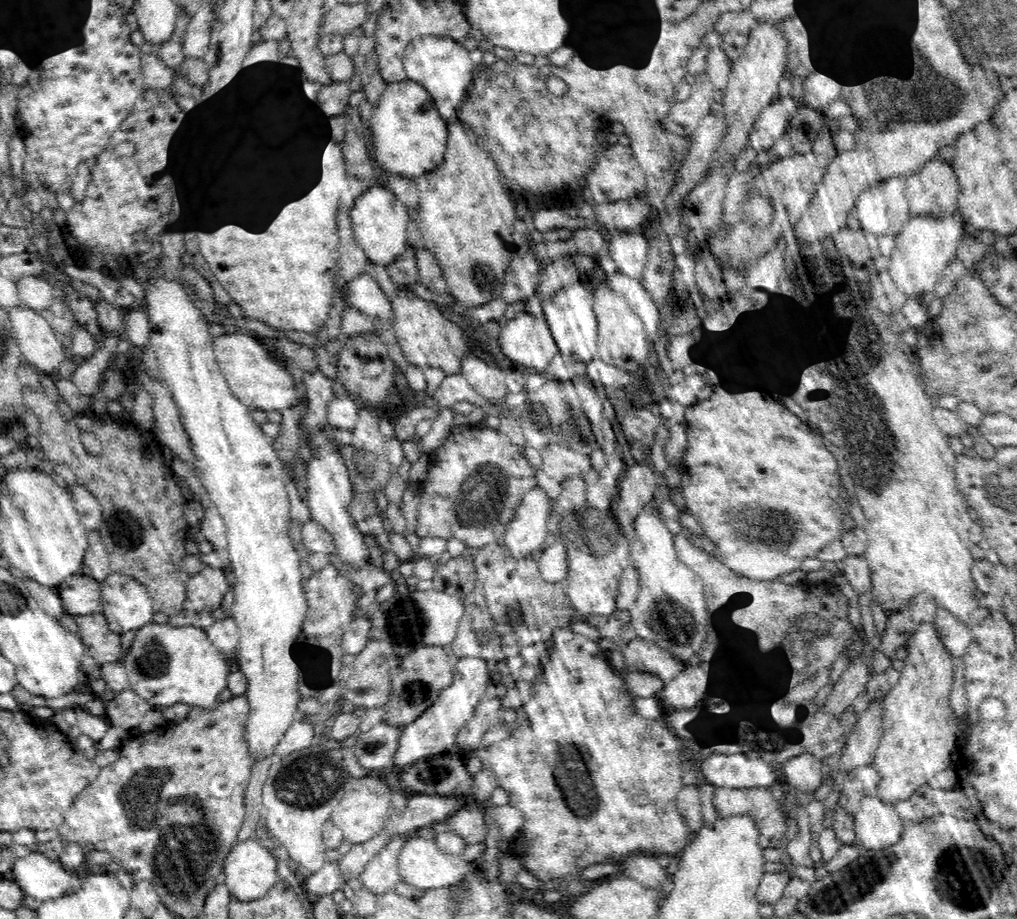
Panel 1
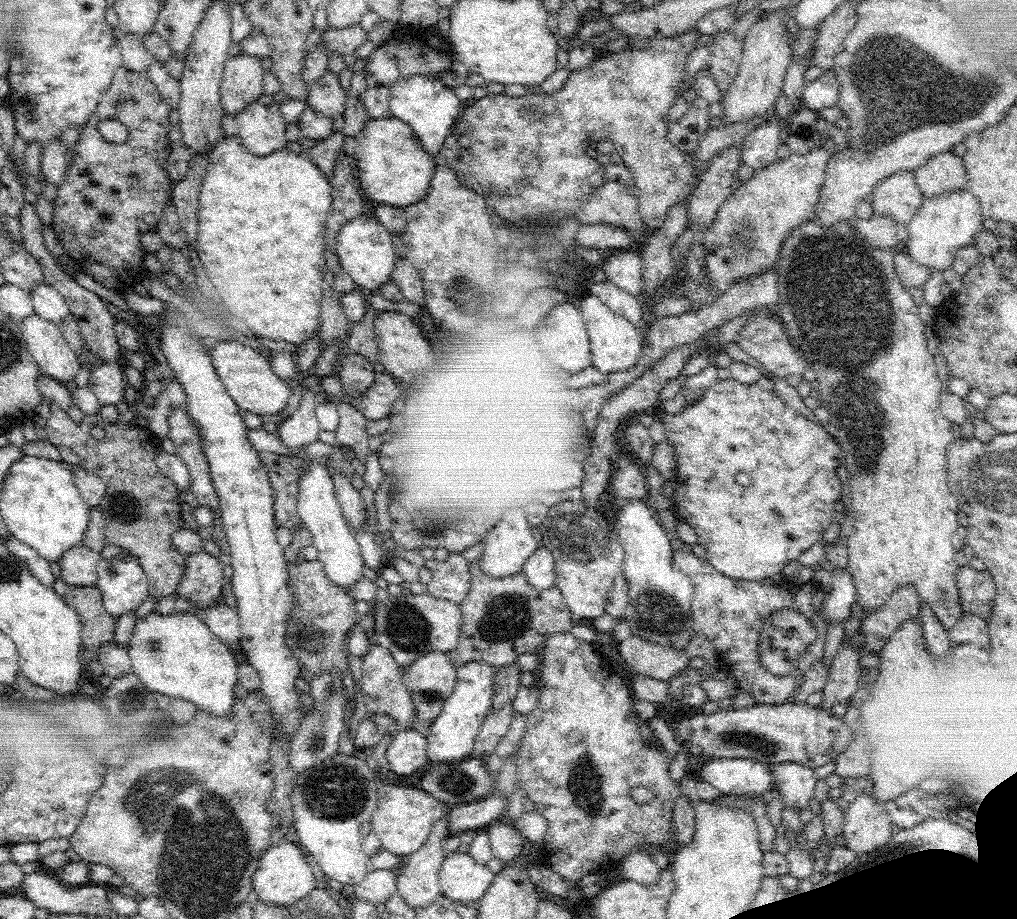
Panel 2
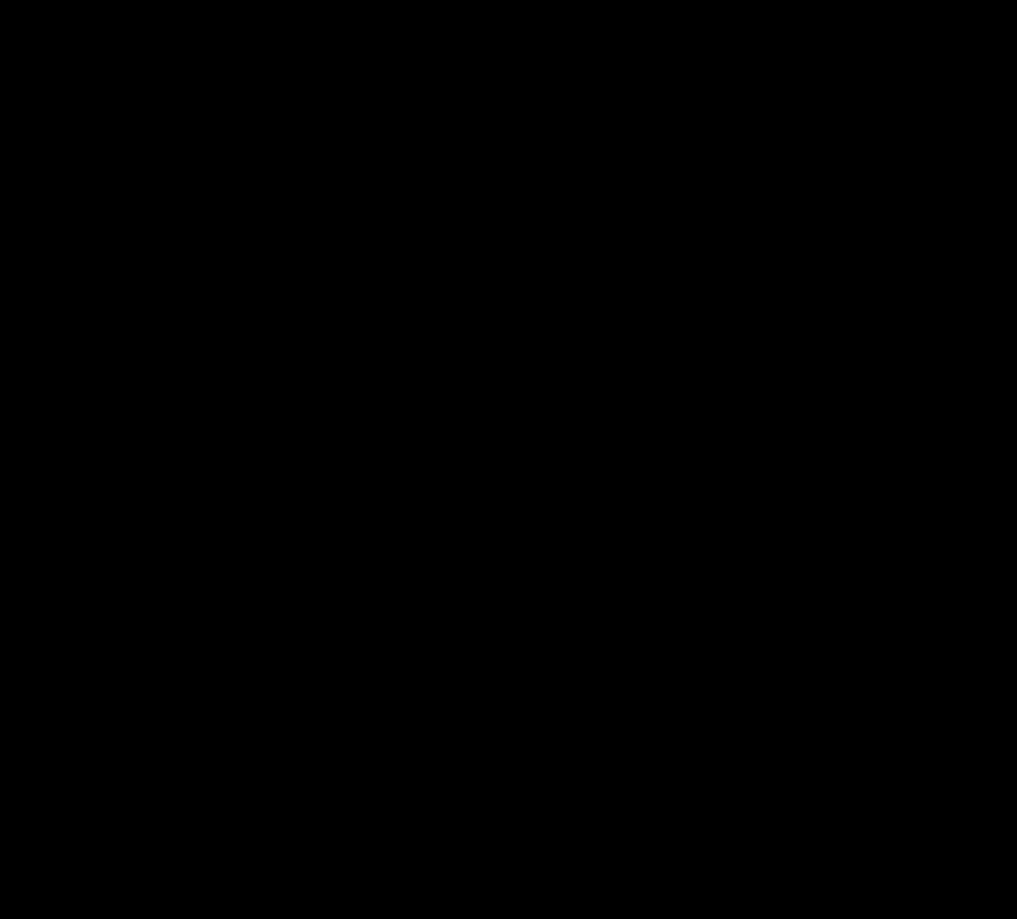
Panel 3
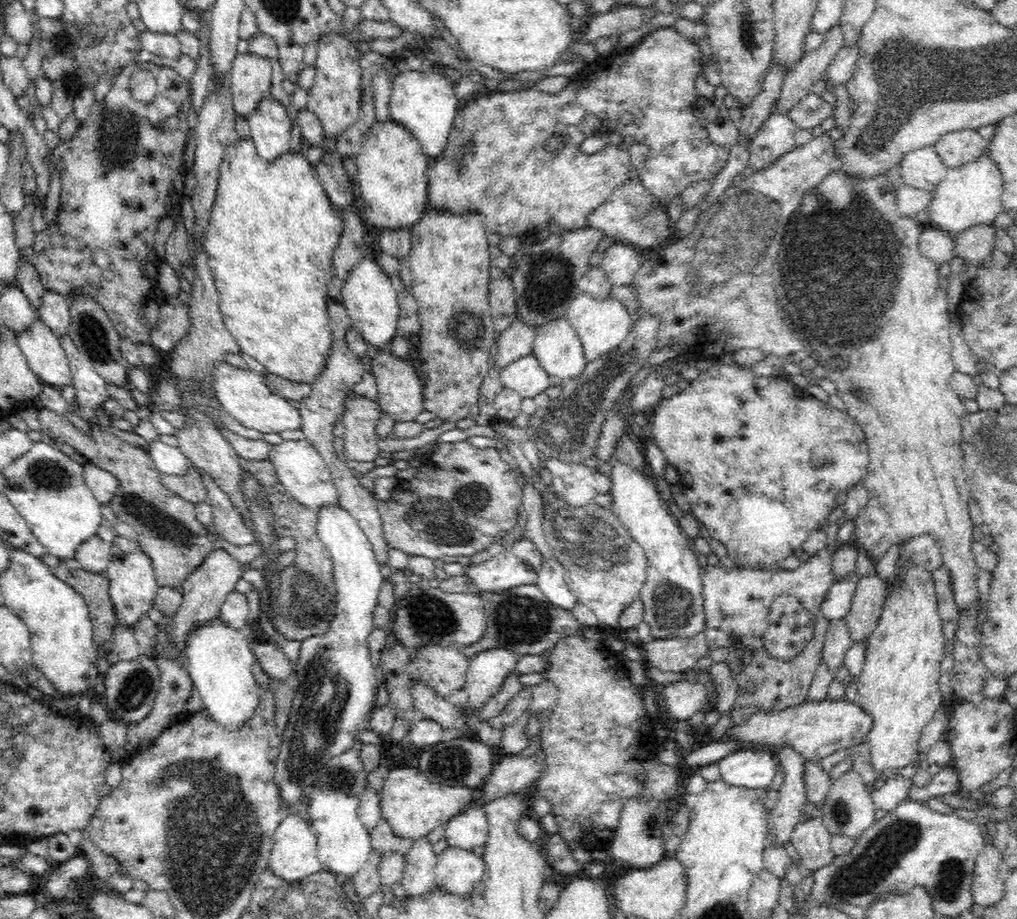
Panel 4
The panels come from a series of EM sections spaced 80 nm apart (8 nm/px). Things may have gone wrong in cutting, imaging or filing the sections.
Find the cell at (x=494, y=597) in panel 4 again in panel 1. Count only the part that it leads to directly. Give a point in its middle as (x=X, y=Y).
(x=510, y=608)

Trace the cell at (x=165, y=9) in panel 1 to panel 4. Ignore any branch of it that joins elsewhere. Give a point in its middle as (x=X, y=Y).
(x=159, y=9)

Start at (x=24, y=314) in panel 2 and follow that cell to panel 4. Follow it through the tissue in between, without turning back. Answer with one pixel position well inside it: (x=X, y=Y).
(x=15, y=312)

